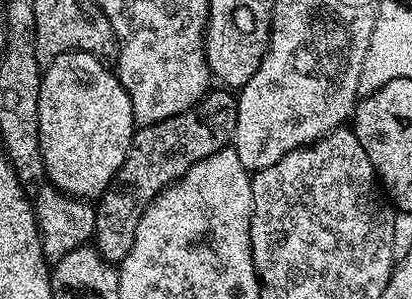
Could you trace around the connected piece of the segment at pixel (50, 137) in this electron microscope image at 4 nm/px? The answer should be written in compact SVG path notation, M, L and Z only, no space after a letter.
M70 50L68 54L57 56L57 60L44 69L41 96L37 100L37 120L46 181L58 190L84 200L98 199L113 176L117 176L121 164L125 164L131 138L137 129L129 92L125 92L120 84L118 73L114 69L106 70L103 66L106 65L100 59L84 50Z

